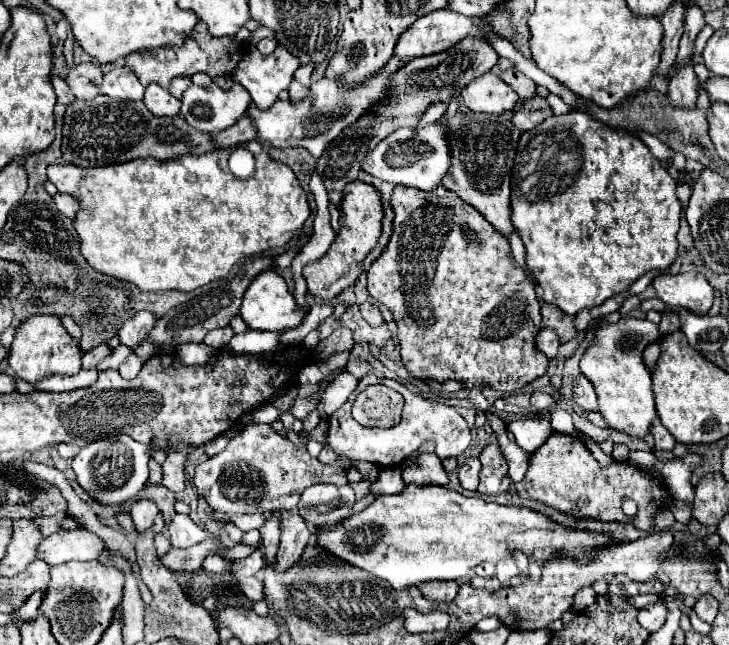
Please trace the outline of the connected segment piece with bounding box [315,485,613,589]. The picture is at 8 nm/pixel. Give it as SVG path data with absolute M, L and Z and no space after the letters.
M407 485L399 495L379 495L361 513L317 531L315 539L321 549L389 581L393 589L435 579L459 581L481 563L509 559L513 549L535 557L537 565L545 565L553 555L569 555L577 563L587 565L587 553L613 543L609 535L563 529L545 515L525 507L505 507L435 485Z

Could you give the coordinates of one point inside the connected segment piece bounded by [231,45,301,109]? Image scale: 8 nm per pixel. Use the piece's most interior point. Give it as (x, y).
(264, 76)

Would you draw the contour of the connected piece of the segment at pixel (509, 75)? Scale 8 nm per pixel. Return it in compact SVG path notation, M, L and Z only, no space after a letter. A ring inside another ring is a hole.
M515 67L503 71L503 73L501 73L501 79L503 79L503 81L509 81L509 85L511 85L513 91L519 95L521 101L527 101L527 99L531 99L531 97L537 95L537 83L531 81L527 75L519 73Z

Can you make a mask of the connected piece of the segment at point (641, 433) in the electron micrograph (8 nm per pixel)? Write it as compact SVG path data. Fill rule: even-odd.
M623 317L617 323L599 323L591 345L581 357L581 373L593 383L599 403L599 413L613 429L643 439L649 433L651 421L657 417L651 375L643 363L643 351L647 345L659 339L659 327L647 319Z

